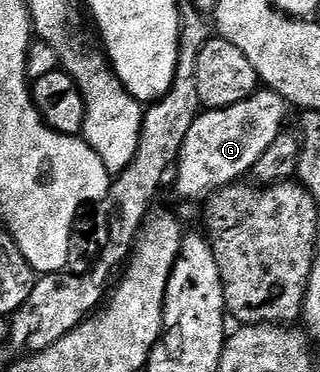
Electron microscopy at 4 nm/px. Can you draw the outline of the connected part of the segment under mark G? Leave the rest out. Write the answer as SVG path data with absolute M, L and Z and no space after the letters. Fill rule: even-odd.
M258 89L251 97L239 101L239 105L227 105L214 111L202 110L195 125L191 125L191 133L187 133L187 141L183 141L181 157L175 167L178 197L205 201L222 187L229 187L235 182L244 180L252 172L259 157L267 153L271 141L275 141L275 137L281 135L286 126L285 109L287 110L287 102L279 93L270 89Z

